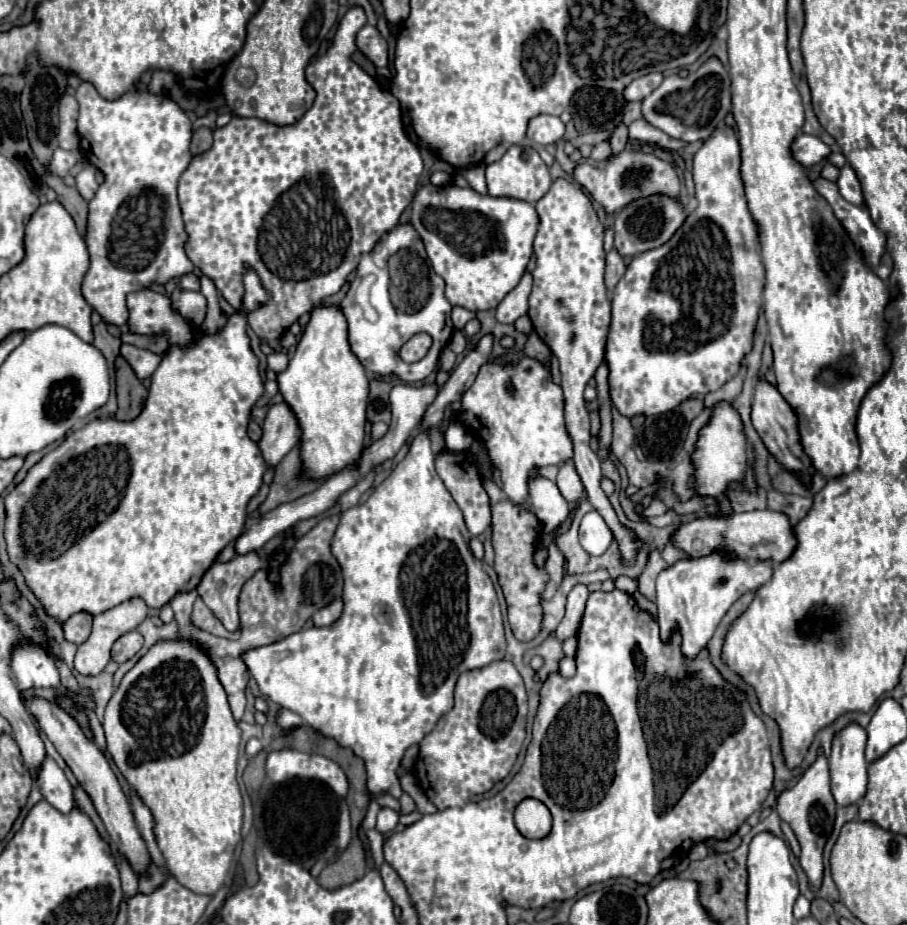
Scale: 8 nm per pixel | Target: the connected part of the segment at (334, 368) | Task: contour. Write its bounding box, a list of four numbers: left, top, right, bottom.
[277,307,369,479]

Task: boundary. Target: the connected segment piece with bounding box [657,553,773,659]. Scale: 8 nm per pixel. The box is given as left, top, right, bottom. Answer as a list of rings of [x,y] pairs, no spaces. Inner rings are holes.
[[[713,553],[701,559],[679,561],[657,577],[657,623],[661,627],[663,643],[671,643],[671,637],[679,631],[681,653],[687,659],[695,659],[713,637],[717,625],[729,611],[729,607],[747,591],[753,591],[771,579],[773,561],[749,563],[731,561],[721,553]]]

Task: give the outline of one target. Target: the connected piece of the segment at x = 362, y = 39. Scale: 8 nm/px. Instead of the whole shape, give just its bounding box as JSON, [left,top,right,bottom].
[355,25,387,67]

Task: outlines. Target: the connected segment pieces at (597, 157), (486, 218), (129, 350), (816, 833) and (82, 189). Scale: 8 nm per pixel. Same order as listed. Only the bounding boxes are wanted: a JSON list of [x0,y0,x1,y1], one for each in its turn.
[[591,141,611,163],[409,183,537,311],[121,345,163,379],[777,753,837,891],[75,165,99,201]]

